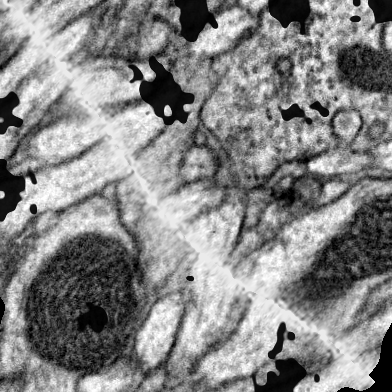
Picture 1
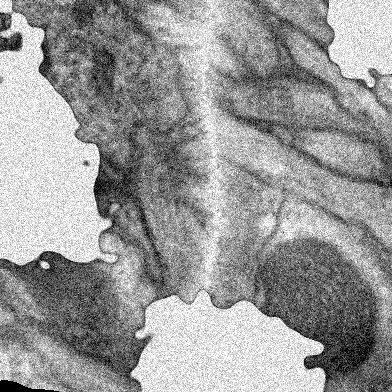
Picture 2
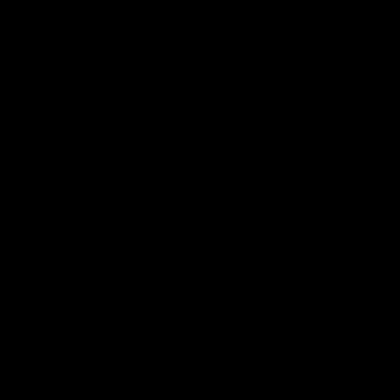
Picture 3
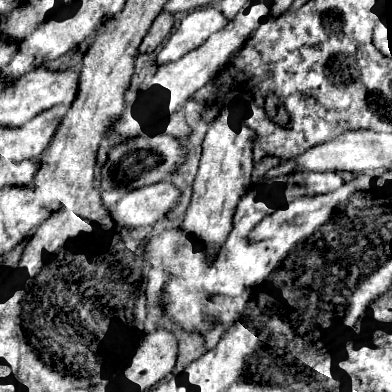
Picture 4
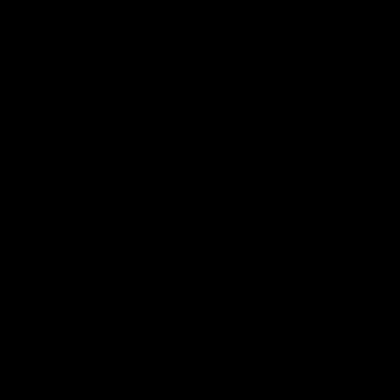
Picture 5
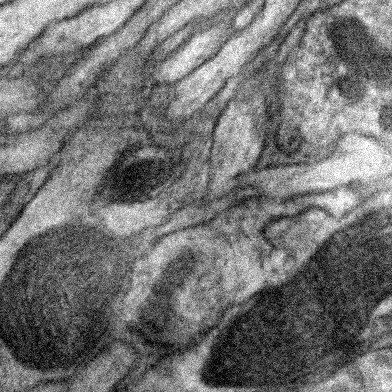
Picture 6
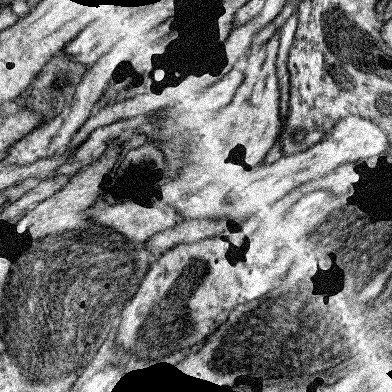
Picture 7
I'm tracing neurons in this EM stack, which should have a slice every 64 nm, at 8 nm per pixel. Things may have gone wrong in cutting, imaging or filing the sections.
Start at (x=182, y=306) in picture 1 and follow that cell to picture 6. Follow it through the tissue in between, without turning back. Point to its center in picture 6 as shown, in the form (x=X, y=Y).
(x=97, y=382)

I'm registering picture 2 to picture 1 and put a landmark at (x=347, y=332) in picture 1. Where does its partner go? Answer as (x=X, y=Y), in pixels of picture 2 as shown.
(x=35, y=323)

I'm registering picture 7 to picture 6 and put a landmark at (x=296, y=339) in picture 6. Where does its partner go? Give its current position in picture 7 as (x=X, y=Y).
(x=303, y=337)

